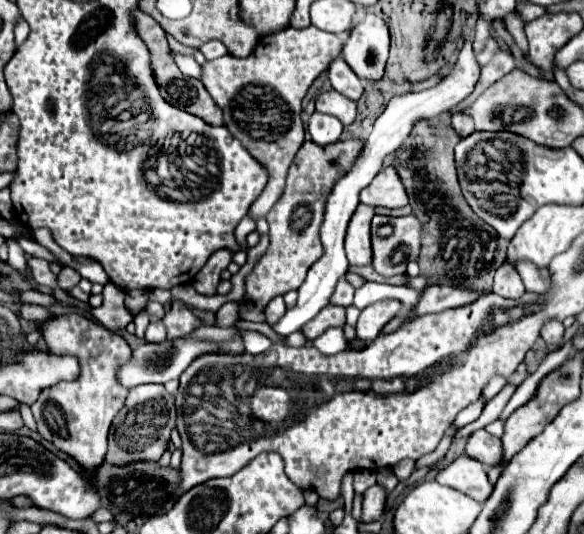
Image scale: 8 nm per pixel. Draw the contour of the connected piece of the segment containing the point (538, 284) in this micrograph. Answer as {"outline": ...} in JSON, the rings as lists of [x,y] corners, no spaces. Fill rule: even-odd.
{"outline":[[[520,261],[516,263],[516,269],[522,277],[522,281],[526,283],[526,291],[534,291],[534,293],[546,293],[550,289],[550,271],[548,269],[540,269],[530,261]]]}

